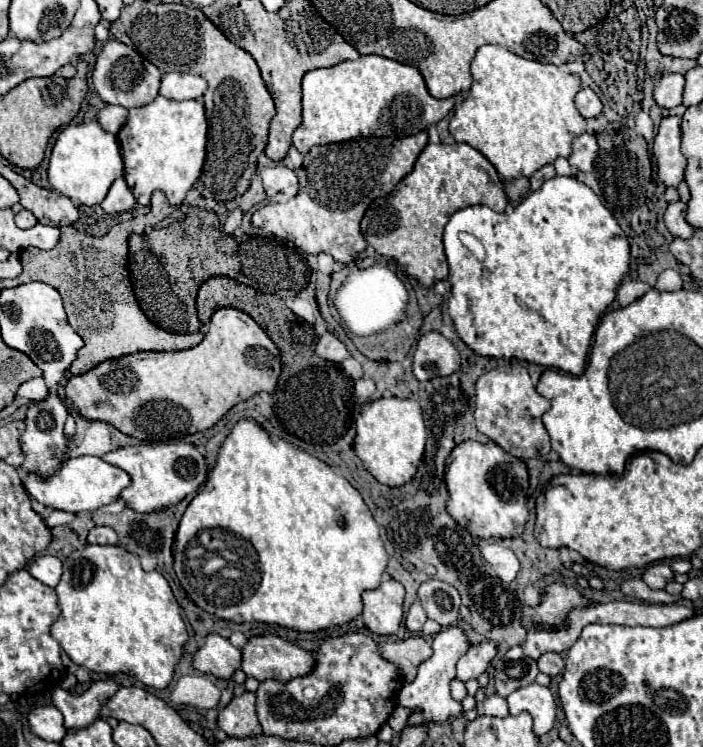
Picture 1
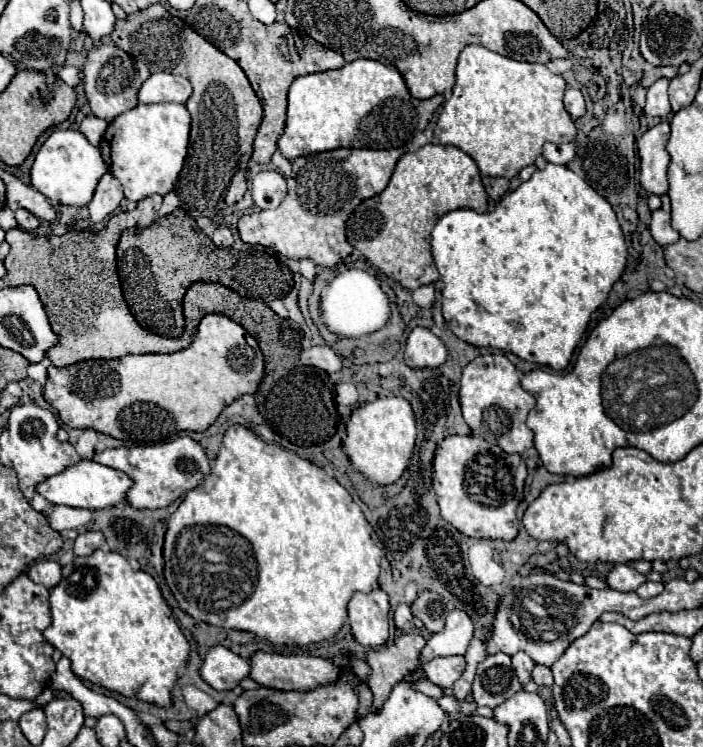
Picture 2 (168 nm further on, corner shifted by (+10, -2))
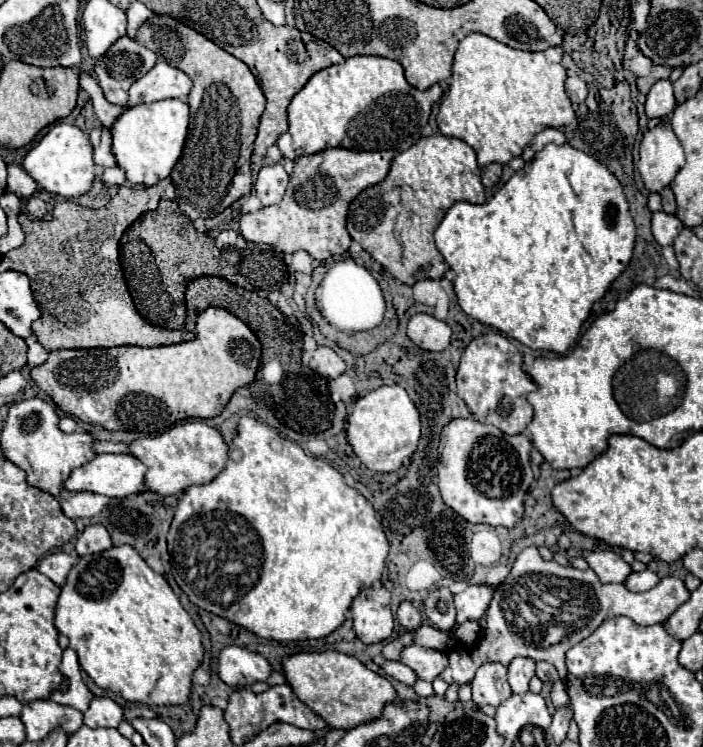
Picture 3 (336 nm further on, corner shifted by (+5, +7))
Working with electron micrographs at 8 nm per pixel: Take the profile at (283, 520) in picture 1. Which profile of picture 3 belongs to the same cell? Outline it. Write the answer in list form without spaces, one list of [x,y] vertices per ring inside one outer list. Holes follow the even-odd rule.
[[[242,417],[238,423],[238,435],[234,437],[230,451],[230,459],[226,469],[208,485],[194,485],[188,487],[178,501],[178,507],[174,511],[174,521],[168,531],[168,551],[172,555],[172,577],[180,585],[180,589],[188,595],[188,599],[198,605],[200,609],[206,609],[214,615],[220,615],[248,631],[252,631],[258,637],[274,639],[274,641],[304,641],[304,639],[320,639],[336,631],[344,623],[344,613],[348,611],[354,597],[370,587],[374,581],[382,577],[384,561],[388,555],[388,539],[382,531],[382,525],[376,519],[376,511],[372,503],[358,493],[354,487],[348,487],[344,483],[344,477],[322,457],[310,457],[304,453],[304,449],[280,437],[274,429],[268,425],[256,421],[254,417]]]

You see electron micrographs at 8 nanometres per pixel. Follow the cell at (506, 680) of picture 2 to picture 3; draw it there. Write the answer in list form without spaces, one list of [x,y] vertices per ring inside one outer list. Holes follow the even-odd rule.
[[[486,663],[478,669],[476,677],[470,683],[472,701],[476,703],[476,707],[484,707],[484,705],[498,707],[512,695],[506,679],[506,671],[508,669],[500,663]]]

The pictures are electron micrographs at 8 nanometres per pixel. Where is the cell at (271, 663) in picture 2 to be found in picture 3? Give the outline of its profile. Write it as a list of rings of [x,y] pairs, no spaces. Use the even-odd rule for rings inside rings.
[[[324,651],[324,653],[298,653],[282,661],[288,685],[298,699],[310,707],[318,717],[328,723],[328,729],[352,729],[362,723],[370,723],[382,715],[386,703],[396,701],[396,689],[392,683],[364,667],[356,657]]]

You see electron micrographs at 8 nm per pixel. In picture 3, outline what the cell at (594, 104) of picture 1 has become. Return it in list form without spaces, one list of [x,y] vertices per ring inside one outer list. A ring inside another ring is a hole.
[[[574,75],[574,77],[568,77],[566,79],[566,93],[568,93],[570,101],[574,105],[578,105],[578,103],[582,103],[586,99],[588,89],[586,89],[586,83],[578,75]]]

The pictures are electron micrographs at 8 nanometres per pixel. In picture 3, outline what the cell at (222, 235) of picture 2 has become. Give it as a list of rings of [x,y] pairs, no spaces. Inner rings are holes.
[[[226,229],[226,231],[222,231],[222,233],[216,237],[216,247],[218,247],[218,249],[236,247],[236,239],[238,239],[238,233],[232,231],[232,229]]]

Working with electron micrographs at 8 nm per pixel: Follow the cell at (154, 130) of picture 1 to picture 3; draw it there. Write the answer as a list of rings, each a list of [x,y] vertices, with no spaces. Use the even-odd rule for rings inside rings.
[[[164,99],[164,101],[154,101],[146,105],[136,105],[128,107],[112,125],[112,153],[118,161],[118,165],[126,171],[126,179],[132,185],[156,185],[160,179],[166,179],[172,173],[172,167],[176,165],[186,135],[188,135],[188,121],[190,121],[190,109],[182,99]]]

